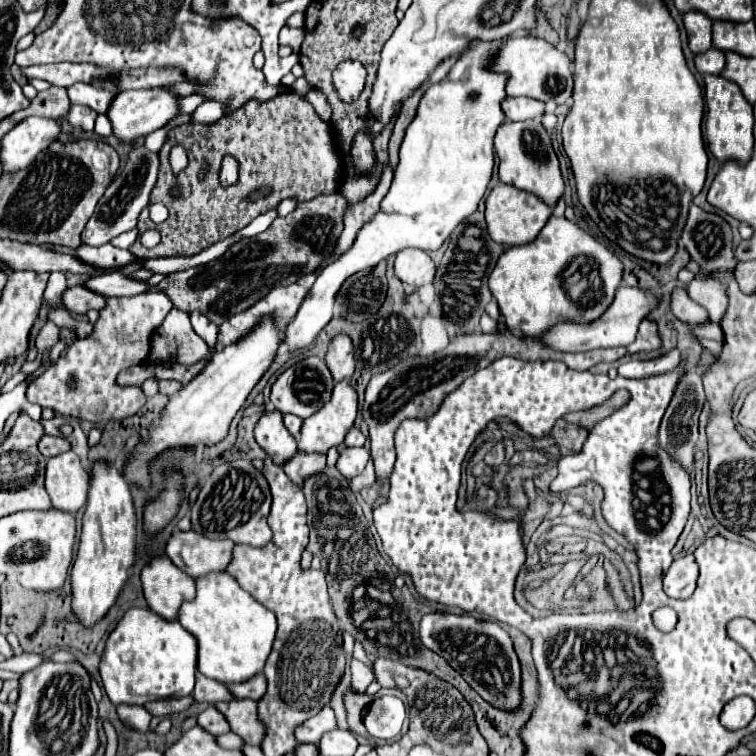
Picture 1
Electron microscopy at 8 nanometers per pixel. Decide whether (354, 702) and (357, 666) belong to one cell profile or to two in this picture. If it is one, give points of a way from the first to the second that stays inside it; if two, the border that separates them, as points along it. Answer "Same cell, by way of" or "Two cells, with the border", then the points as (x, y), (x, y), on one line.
Two cells, with the border (351, 688), (363, 694), (366, 692)

